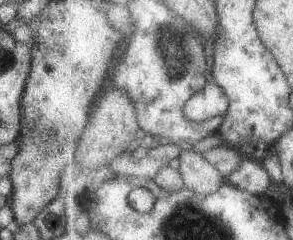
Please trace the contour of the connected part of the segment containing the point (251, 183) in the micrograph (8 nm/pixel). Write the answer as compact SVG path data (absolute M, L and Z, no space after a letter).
M243 163L226 181L239 186L239 189L250 191L258 196L266 196L267 189L272 184L271 175L265 165L258 163Z

